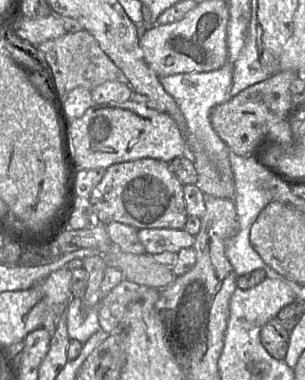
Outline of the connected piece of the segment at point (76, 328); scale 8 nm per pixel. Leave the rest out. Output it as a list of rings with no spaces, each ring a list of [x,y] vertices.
[[[72,297],[68,303],[68,336],[84,344],[94,333],[100,330],[97,308],[82,310],[82,299]]]

